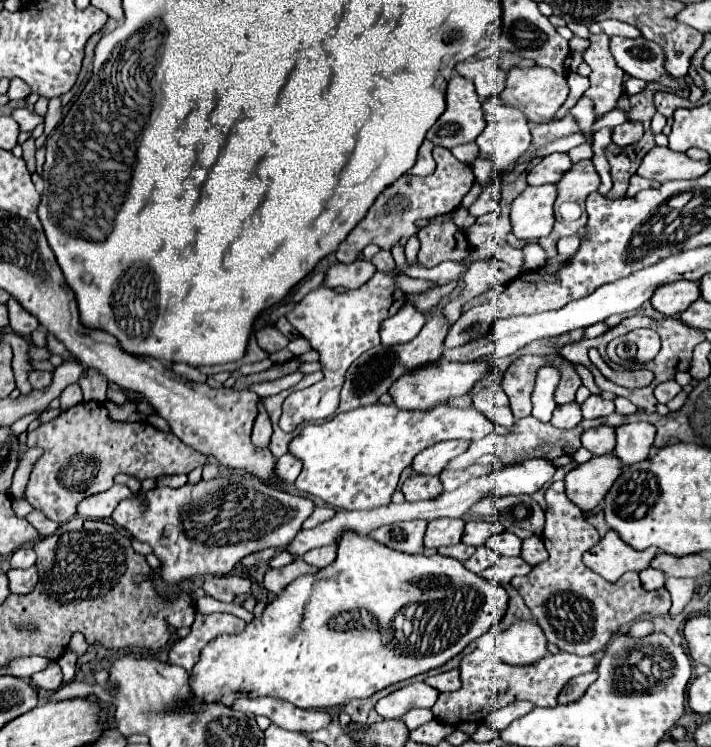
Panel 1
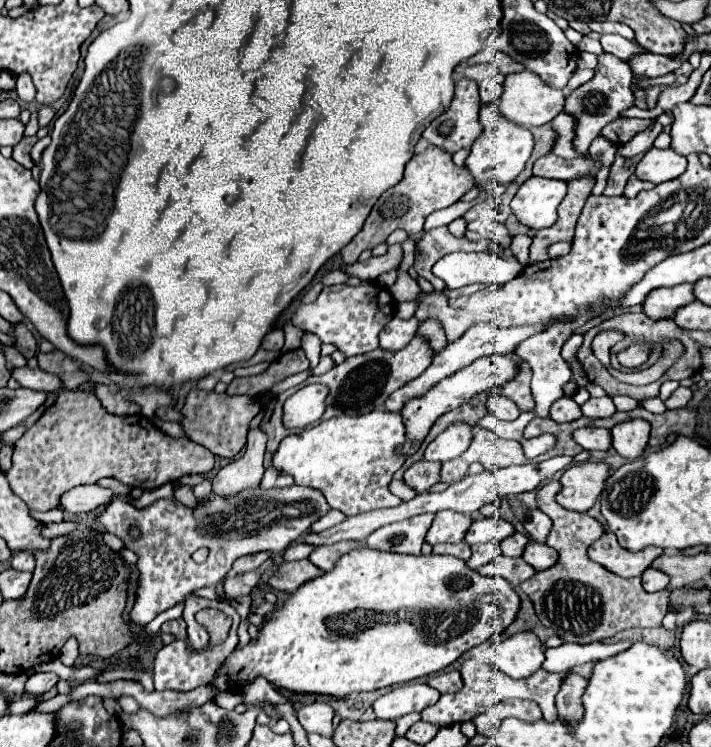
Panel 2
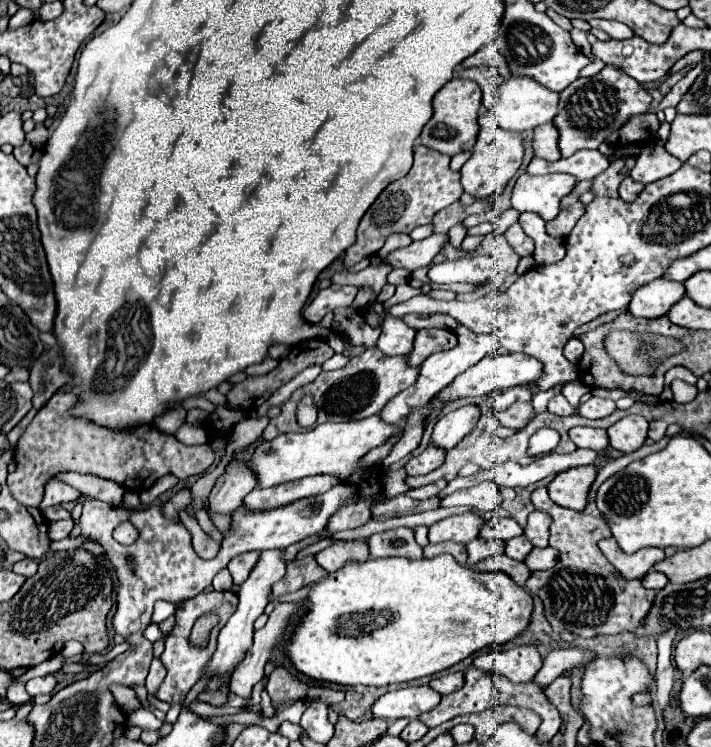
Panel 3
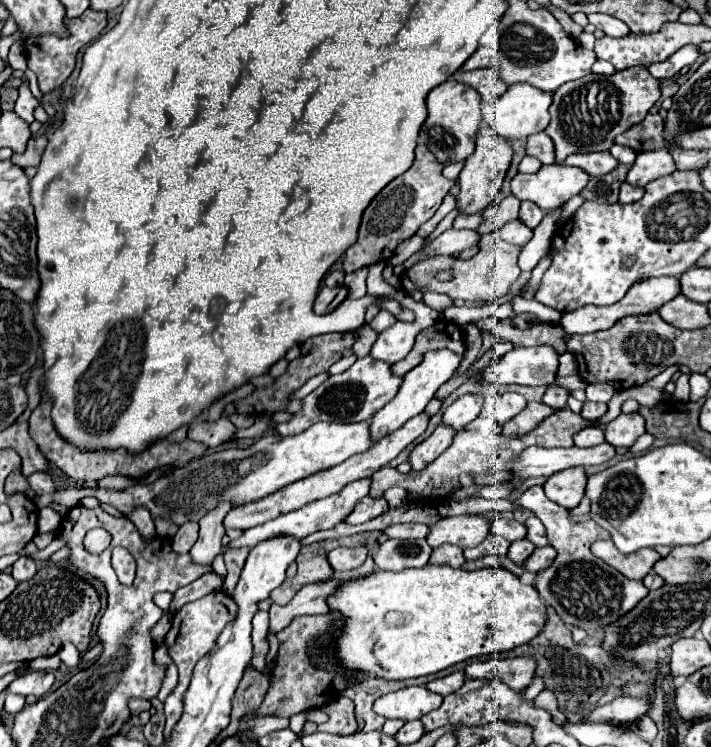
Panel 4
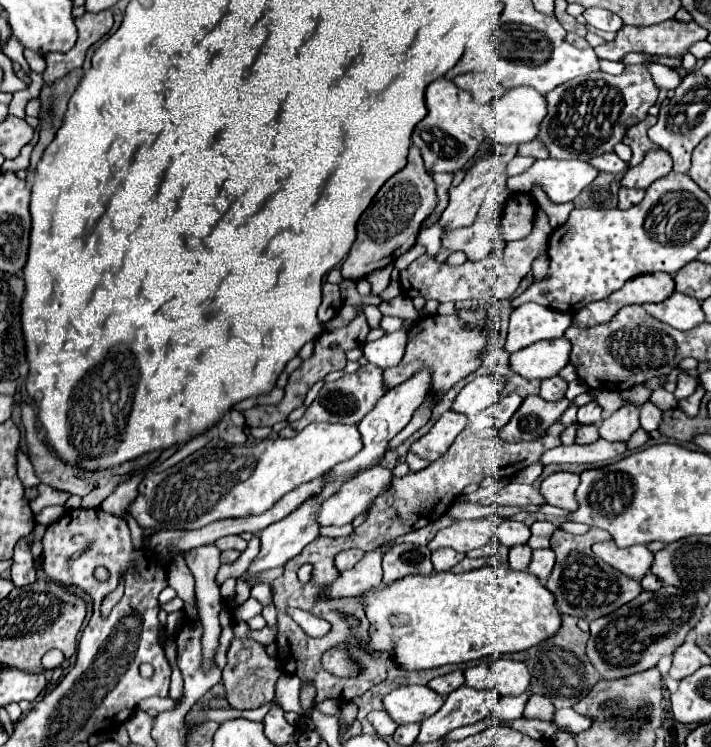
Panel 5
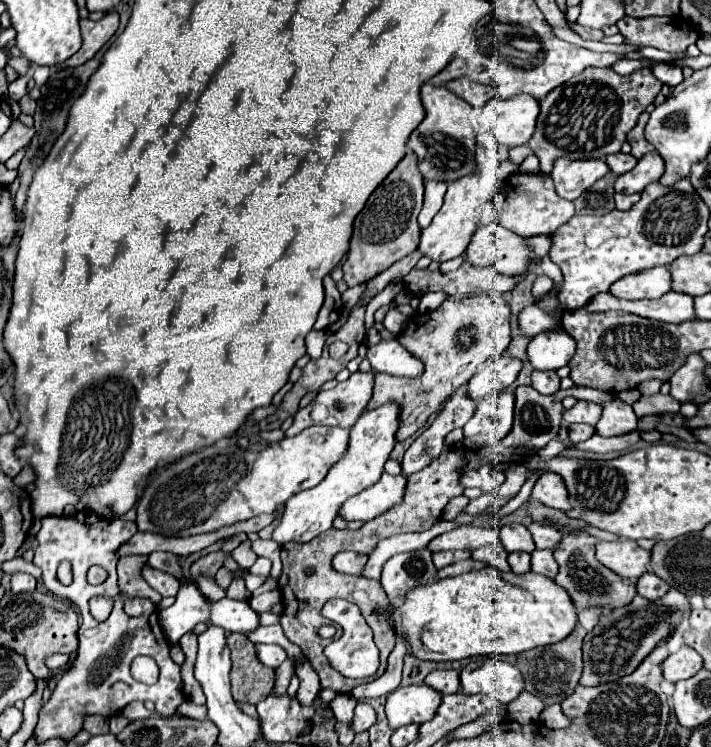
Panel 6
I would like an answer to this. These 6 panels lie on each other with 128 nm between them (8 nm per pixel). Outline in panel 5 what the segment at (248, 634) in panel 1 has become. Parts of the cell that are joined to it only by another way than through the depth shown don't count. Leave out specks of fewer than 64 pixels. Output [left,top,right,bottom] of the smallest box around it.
[364,566,562,670]

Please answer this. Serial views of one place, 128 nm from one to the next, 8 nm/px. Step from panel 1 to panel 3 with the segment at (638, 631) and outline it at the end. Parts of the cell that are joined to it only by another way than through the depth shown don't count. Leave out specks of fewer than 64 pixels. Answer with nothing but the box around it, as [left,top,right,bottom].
[534,648,588,688]

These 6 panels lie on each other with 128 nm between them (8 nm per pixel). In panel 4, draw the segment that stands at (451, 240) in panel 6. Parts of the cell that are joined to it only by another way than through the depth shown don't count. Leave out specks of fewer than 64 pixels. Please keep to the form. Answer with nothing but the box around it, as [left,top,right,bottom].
[458,126,512,216]

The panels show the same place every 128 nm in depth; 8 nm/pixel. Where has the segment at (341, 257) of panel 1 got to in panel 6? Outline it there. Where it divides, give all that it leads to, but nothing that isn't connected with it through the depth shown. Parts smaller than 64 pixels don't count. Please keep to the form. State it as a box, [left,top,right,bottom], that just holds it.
[342,152,424,288]

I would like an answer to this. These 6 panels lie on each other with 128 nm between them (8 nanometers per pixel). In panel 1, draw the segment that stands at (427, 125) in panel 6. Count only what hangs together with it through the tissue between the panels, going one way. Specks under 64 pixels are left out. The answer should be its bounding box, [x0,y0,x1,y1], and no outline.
[426,74,486,148]

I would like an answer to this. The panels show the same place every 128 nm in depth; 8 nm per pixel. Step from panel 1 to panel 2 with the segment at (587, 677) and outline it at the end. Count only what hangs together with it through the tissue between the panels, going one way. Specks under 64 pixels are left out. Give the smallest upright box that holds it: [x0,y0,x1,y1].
[556,672,588,728]

